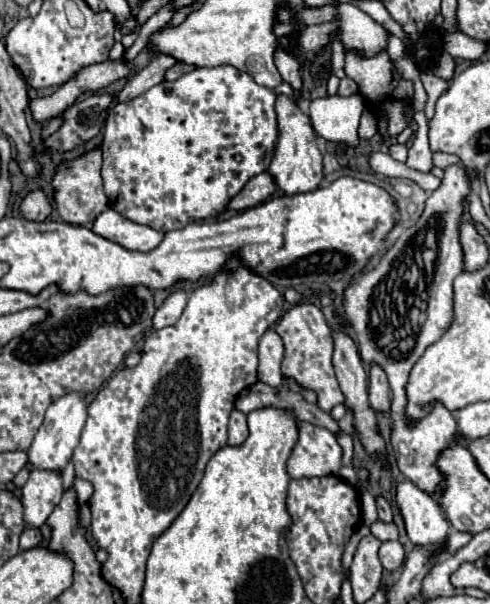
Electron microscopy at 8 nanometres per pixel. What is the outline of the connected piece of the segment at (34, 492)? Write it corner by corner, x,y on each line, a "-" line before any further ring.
33,470
29,474
27,484
21,488
21,504
23,518
29,526
39,528
59,504
63,496
61,474
51,470

